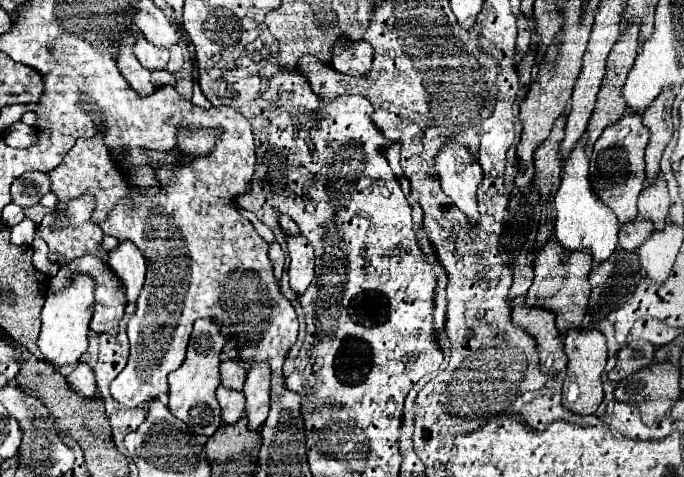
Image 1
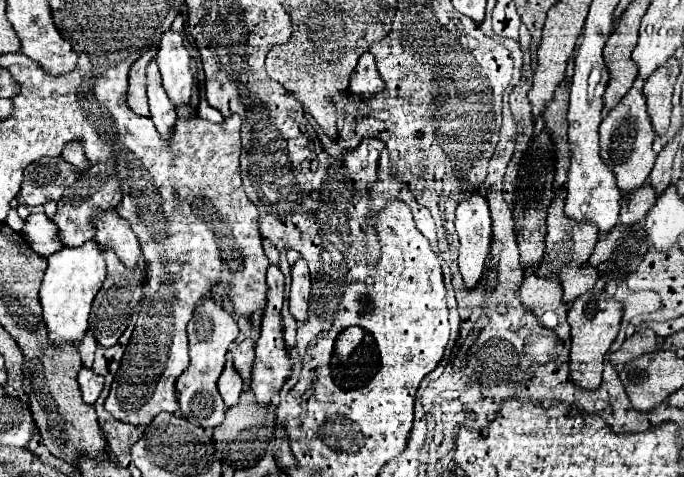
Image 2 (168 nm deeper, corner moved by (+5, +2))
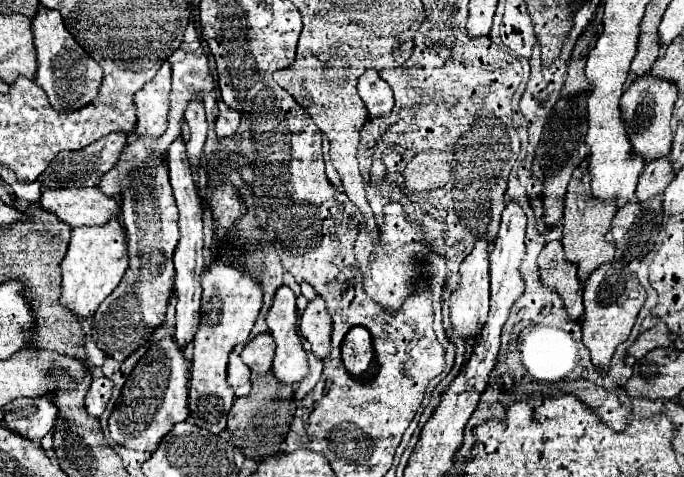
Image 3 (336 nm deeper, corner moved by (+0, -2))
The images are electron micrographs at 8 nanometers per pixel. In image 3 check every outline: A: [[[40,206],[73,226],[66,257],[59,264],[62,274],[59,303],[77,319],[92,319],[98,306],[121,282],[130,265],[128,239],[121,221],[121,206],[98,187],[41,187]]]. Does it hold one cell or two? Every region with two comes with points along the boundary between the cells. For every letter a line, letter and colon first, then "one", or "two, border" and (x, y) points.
A: two, border (119, 214), (112, 215), (101, 225), (73, 227)

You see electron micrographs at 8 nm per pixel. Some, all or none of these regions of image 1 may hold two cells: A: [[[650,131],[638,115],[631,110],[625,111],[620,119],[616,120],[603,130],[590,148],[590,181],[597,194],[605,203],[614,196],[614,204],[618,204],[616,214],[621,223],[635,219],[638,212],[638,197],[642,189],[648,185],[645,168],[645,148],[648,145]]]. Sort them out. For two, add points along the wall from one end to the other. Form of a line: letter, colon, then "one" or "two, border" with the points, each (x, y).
A: one

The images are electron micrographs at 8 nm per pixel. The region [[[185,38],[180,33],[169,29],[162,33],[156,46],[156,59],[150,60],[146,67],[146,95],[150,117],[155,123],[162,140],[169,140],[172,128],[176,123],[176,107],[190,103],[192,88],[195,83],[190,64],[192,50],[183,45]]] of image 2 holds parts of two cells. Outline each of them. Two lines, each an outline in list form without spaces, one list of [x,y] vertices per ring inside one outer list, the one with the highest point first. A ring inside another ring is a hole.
[[[169,29],[162,33],[156,46],[156,61],[162,85],[175,107],[190,103],[195,83],[190,64],[192,50],[183,45],[185,38]]]
[[[156,59],[150,60],[146,67],[146,95],[150,117],[155,123],[162,140],[169,140],[176,123],[176,107],[163,89],[162,76]]]

